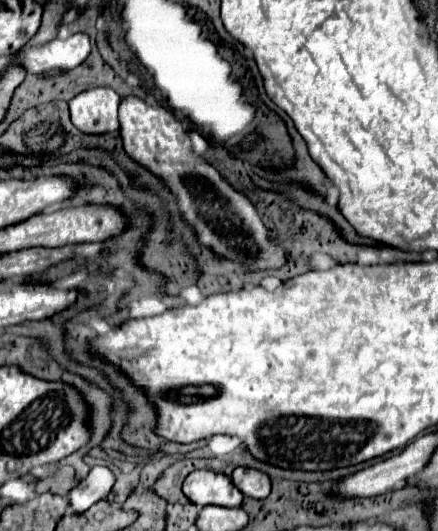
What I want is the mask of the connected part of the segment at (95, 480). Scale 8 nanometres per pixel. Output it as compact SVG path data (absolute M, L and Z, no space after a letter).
M94 466L86 480L70 490L70 508L74 512L88 510L94 502L106 498L116 482L114 472L108 466Z

